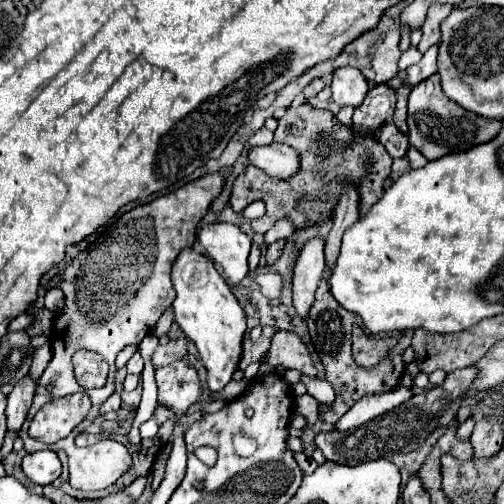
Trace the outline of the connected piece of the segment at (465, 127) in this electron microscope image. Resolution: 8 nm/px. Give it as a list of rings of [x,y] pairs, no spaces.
[[[433,74],[427,80],[413,86],[409,96],[409,142],[415,146],[427,160],[437,160],[453,152],[465,152],[477,144],[491,142],[501,132],[501,120],[489,120],[469,110],[463,110],[459,104],[449,100],[439,84],[439,76]]]

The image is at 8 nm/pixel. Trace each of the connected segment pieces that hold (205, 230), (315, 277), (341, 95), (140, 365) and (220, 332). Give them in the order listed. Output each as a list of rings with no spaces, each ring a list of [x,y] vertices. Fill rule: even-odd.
[[[225,222],[203,224],[203,228],[199,230],[199,246],[223,270],[223,276],[231,286],[235,286],[243,280],[243,276],[247,276],[251,238],[241,232],[239,226]]]
[[[309,238],[299,252],[299,258],[293,270],[293,306],[299,316],[307,316],[315,300],[315,290],[325,270],[323,248],[325,248],[323,238]]]
[[[339,68],[333,74],[331,90],[333,90],[333,102],[337,106],[359,108],[369,92],[369,84],[365,76],[361,76],[361,72],[357,72],[355,68]]]
[[[136,352],[126,364],[128,374],[140,375],[144,368],[144,361],[139,352]]]
[[[187,248],[177,256],[171,272],[171,282],[177,292],[177,298],[173,302],[175,322],[199,350],[199,356],[207,370],[207,388],[211,392],[219,392],[239,370],[243,336],[247,330],[245,312],[215,264],[193,248]]]

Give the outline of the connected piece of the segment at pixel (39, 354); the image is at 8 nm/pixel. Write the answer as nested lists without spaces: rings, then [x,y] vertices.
[[[43,344],[43,346],[39,346],[39,348],[35,350],[35,354],[33,354],[33,364],[31,364],[31,370],[29,370],[29,376],[31,376],[35,382],[41,378],[43,370],[47,368],[47,364],[49,364],[51,358],[53,358],[51,344]]]

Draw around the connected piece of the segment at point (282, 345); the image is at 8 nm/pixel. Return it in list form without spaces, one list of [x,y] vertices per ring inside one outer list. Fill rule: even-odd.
[[[277,332],[271,342],[271,350],[265,356],[265,362],[271,368],[285,366],[285,368],[297,368],[307,378],[315,378],[317,370],[313,366],[313,360],[309,356],[309,350],[305,348],[303,340],[293,332]]]

